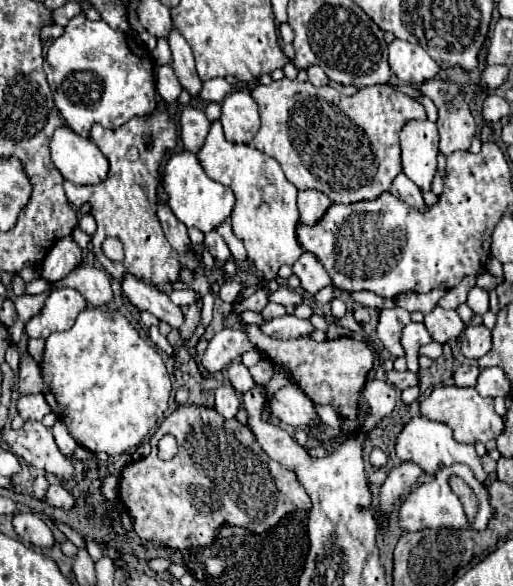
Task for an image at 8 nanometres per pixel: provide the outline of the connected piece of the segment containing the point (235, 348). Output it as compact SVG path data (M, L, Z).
M225 328L209 341L205 354L201 356L201 364L207 372L221 372L233 358L253 348L246 333L239 329Z

